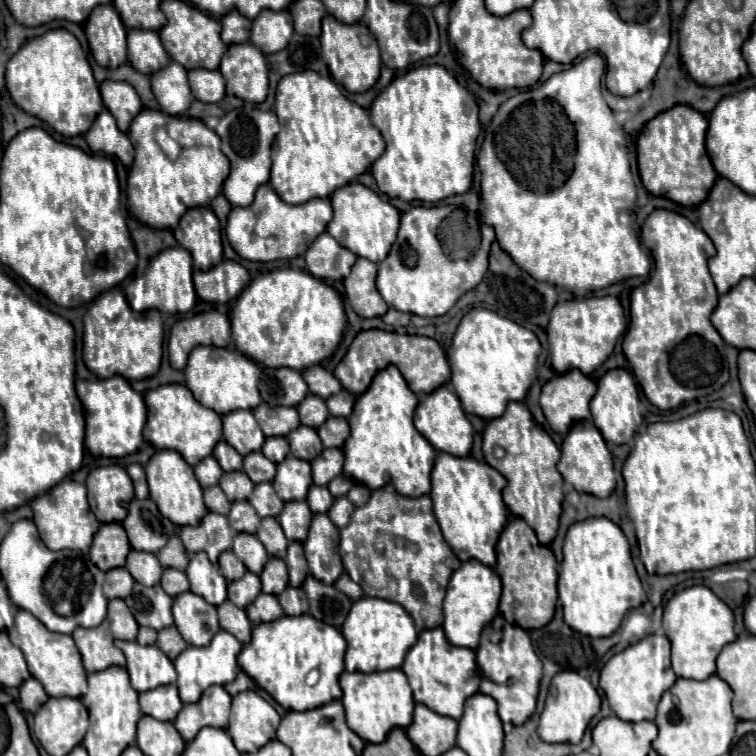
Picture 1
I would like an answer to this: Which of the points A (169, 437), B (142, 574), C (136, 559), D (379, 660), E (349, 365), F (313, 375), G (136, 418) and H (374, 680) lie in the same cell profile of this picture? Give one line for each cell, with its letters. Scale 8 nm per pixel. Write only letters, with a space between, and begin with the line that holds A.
A
B C
D
E
F
G
H

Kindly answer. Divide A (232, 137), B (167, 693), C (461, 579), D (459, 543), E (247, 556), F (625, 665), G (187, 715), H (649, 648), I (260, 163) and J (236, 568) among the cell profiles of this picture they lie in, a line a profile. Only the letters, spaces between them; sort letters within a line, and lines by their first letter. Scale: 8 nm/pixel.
A I
B
C
D
E
F H
G
J

